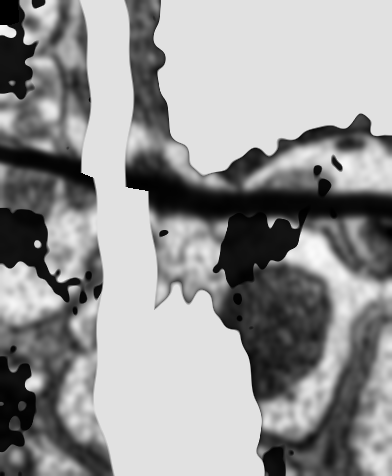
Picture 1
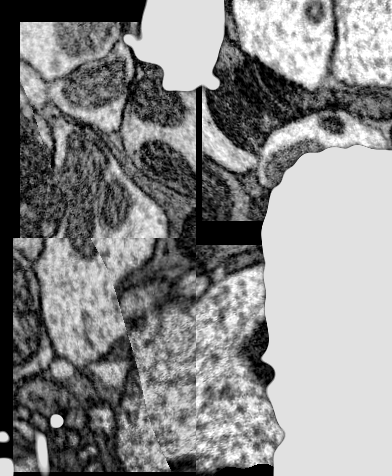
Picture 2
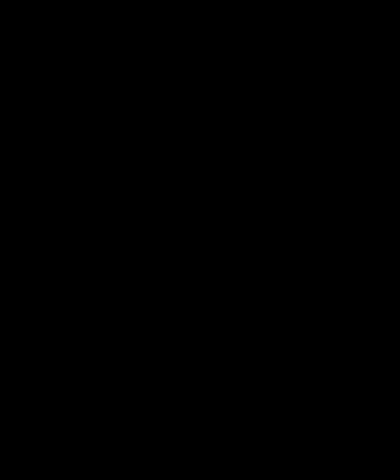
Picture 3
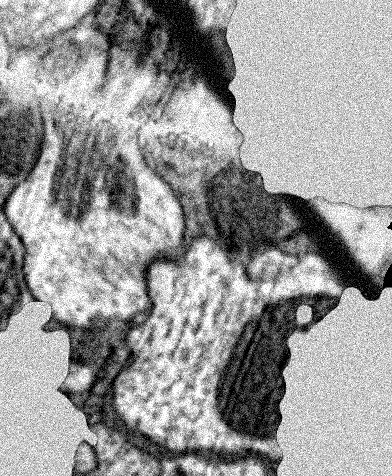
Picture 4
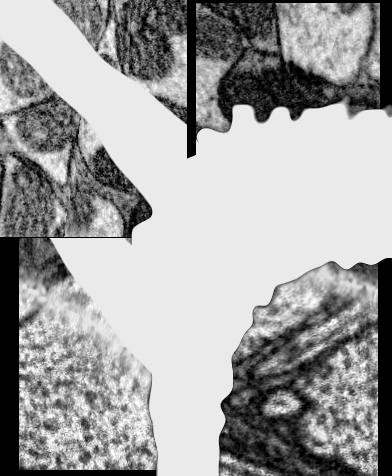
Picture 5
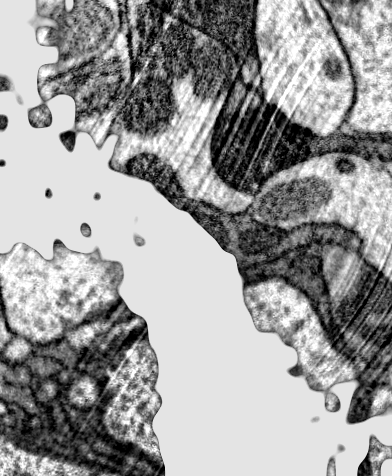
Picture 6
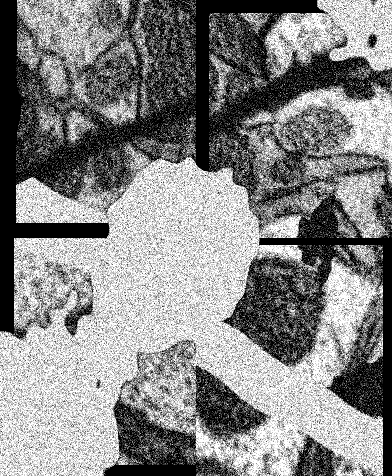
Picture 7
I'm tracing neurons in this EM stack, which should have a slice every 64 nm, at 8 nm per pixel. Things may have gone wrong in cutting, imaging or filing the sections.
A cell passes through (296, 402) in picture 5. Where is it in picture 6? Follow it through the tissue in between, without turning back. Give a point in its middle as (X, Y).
(84, 393)

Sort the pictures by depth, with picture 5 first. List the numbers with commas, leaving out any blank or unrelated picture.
5, 6, 2, 7, 1, 4

